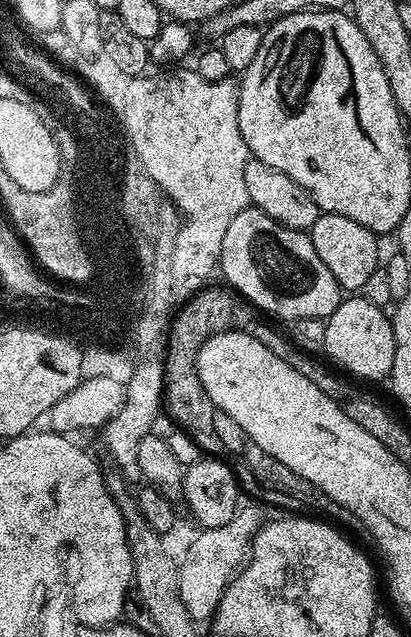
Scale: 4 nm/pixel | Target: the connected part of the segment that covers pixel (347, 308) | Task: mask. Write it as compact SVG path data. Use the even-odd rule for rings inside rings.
M349 296L340 302L335 312L331 312L331 316L325 319L327 340L324 353L329 354L328 361L338 362L346 375L388 379L395 364L395 332L390 315L385 313L382 307L371 304L360 296Z

